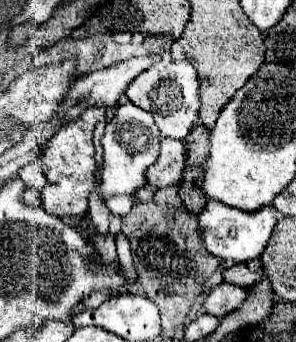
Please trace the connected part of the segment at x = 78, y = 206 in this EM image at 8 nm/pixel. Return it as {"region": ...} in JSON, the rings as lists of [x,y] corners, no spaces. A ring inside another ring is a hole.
{"region":[[[86,108],[76,120],[62,122],[56,128],[56,134],[44,144],[42,152],[38,154],[40,168],[48,178],[46,188],[42,190],[42,208],[52,216],[74,216],[88,212],[88,194],[94,186],[94,160],[93,132],[94,126],[104,120],[106,108]]]}

